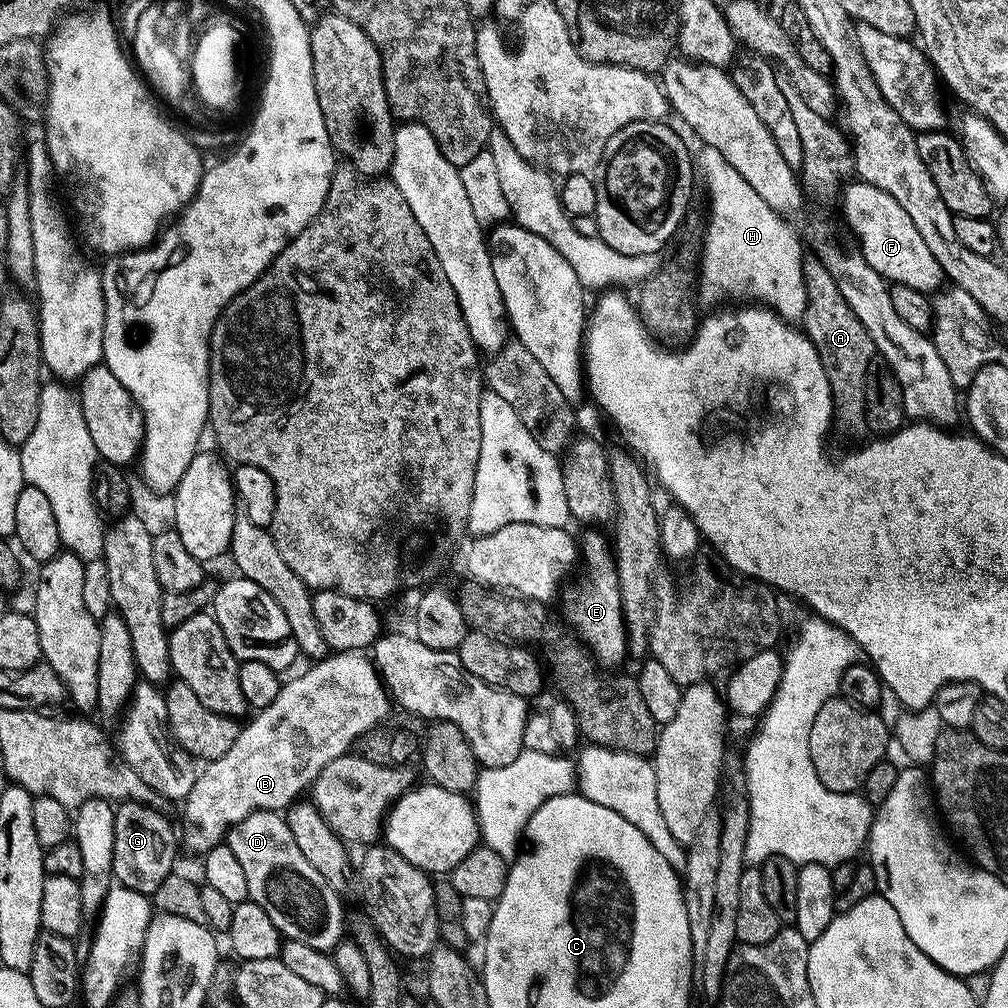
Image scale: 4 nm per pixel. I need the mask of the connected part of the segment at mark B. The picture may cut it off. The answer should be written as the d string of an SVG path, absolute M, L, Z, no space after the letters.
M363 651L332 652L307 666L301 676L281 683L278 698L241 727L234 746L222 758L203 765L194 790L182 804L185 818L192 823L182 832L183 847L203 854L221 843L228 830L251 812L287 809L311 789L334 758L349 755L357 738L389 716L388 690Z

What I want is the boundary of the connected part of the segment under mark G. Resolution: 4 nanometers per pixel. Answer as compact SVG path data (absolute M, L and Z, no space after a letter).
M125 800L115 809L112 876L119 887L151 894L162 886L162 878L174 871L178 832L164 814L161 809L133 800Z

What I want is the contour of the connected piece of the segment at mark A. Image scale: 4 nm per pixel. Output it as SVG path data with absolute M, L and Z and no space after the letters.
M808 258L804 262L804 285L808 294L806 314L802 321L802 331L814 342L818 354L824 363L826 374L830 378L832 387L832 399L835 404L835 417L845 424L850 431L856 432L865 427L864 406L866 402L866 374L873 356L877 355L876 343L872 341L872 335L868 328L860 321L858 314L854 312L842 296L842 290L838 288L838 282L832 277L832 272L826 270L826 266L818 259Z

